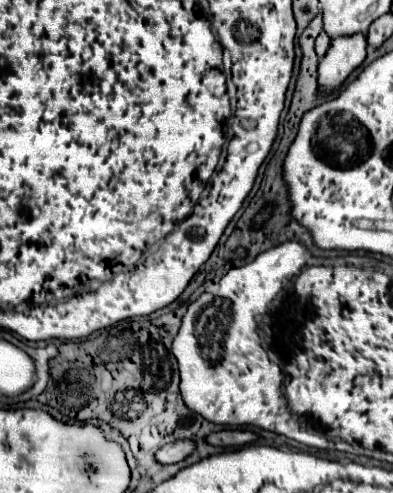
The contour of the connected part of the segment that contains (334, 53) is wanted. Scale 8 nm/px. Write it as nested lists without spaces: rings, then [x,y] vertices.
[[[348,36],[334,40],[318,64],[318,90],[326,96],[338,90],[344,80],[364,62],[366,36]]]

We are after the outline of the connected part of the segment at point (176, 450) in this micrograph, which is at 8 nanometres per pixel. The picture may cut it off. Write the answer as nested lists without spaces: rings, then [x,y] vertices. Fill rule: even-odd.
[[[172,442],[172,444],[162,446],[162,448],[156,452],[154,458],[156,458],[160,464],[176,464],[176,462],[184,460],[192,450],[194,450],[194,442]]]

